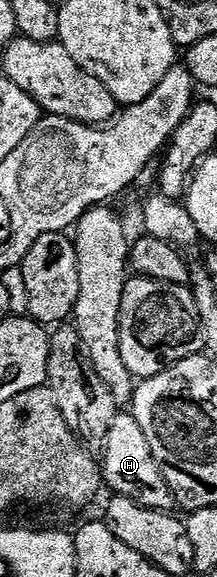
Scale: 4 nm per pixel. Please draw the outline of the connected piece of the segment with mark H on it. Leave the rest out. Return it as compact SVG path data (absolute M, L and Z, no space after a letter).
M123 412L113 419L106 439L101 442L101 472L106 488L111 488L112 494L133 499L133 503L141 503L141 507L170 513L176 508L175 497L165 483L163 470L155 462L153 451L149 451L149 439L145 439L145 431L141 431L135 416L130 412Z

